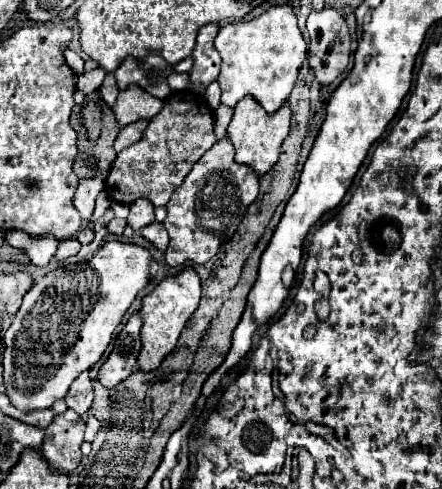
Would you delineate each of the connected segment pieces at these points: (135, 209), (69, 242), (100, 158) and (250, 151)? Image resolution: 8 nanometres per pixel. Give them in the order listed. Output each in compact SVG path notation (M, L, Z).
M138 199L138 201L130 203L128 207L130 207L128 225L130 225L134 231L140 231L144 225L150 225L150 223L154 221L154 205L150 205L150 201Z
M74 237L60 241L58 251L56 251L56 259L62 261L62 259L66 259L66 257L72 257L72 255L76 255L76 253L80 251L80 247L82 247L82 243L80 243L78 239L74 239Z
M100 101L102 107L102 133L98 141L90 141L86 137L86 129L82 125L82 105L74 105L70 125L78 133L78 155L74 159L74 171L78 177L106 177L114 159L116 151L112 147L120 125L114 119L112 107Z
M246 95L244 99L240 99L234 107L234 115L228 125L228 139L236 149L236 161L250 165L252 169L256 169L258 175L270 171L270 167L278 161L280 145L290 131L290 115L292 113L288 105L282 105L276 113L266 113L266 109L262 109L262 105L254 101L254 97Z

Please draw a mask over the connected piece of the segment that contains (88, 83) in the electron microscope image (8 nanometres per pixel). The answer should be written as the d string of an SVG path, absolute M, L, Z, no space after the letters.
M96 67L96 69L88 71L88 73L82 73L82 75L78 77L76 87L78 87L82 93L92 93L92 91L96 91L96 89L102 85L104 77L106 77L106 69Z

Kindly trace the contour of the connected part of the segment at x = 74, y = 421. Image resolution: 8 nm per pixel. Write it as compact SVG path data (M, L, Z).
M72 409L56 415L54 421L44 429L44 443L40 447L42 457L50 463L54 471L72 473L80 459L80 445L84 441L84 421Z

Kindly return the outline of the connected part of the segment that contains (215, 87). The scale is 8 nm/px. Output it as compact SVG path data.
M217 81L212 82L206 89L204 98L213 111L220 104L221 89Z

